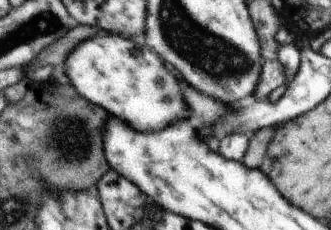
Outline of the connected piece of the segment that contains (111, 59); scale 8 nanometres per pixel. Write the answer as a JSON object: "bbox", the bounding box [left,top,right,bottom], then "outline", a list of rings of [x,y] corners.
{"bbox":[62,34,188,132],"outline":[[[98,34],[90,40],[80,42],[64,60],[62,66],[70,83],[86,99],[100,108],[114,114],[122,122],[126,122],[136,132],[156,132],[178,120],[188,118],[188,106],[182,96],[182,79],[169,67],[166,62],[145,44],[134,42],[117,34]]]}

